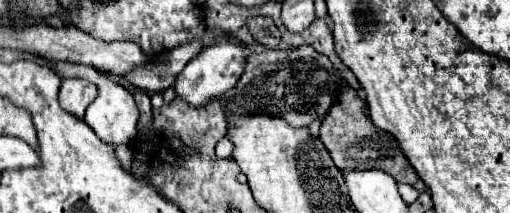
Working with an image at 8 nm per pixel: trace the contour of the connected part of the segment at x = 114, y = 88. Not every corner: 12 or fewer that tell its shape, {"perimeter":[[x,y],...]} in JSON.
{"perimeter":[[51,65],[99,89],[85,123],[111,145],[137,135],[139,109],[119,79],[93,67]]}

